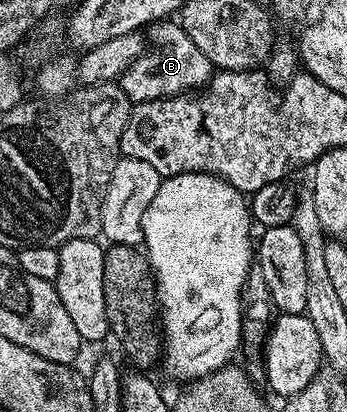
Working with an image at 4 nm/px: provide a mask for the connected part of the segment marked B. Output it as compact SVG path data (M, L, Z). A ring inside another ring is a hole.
M159 20L149 27L148 33L154 47L137 58L120 79L122 91L131 103L151 102L157 98L175 98L178 94L197 91L205 87L212 77L212 65L200 52L182 27L174 20Z

